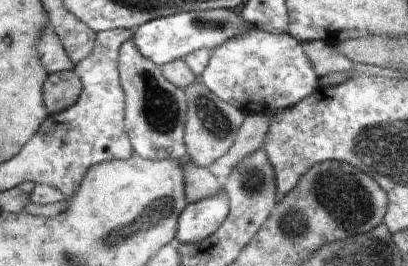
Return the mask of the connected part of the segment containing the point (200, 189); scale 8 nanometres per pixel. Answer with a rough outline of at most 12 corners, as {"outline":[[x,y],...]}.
{"outline":[[181,166],[185,199],[195,203],[223,186],[206,168]]}

